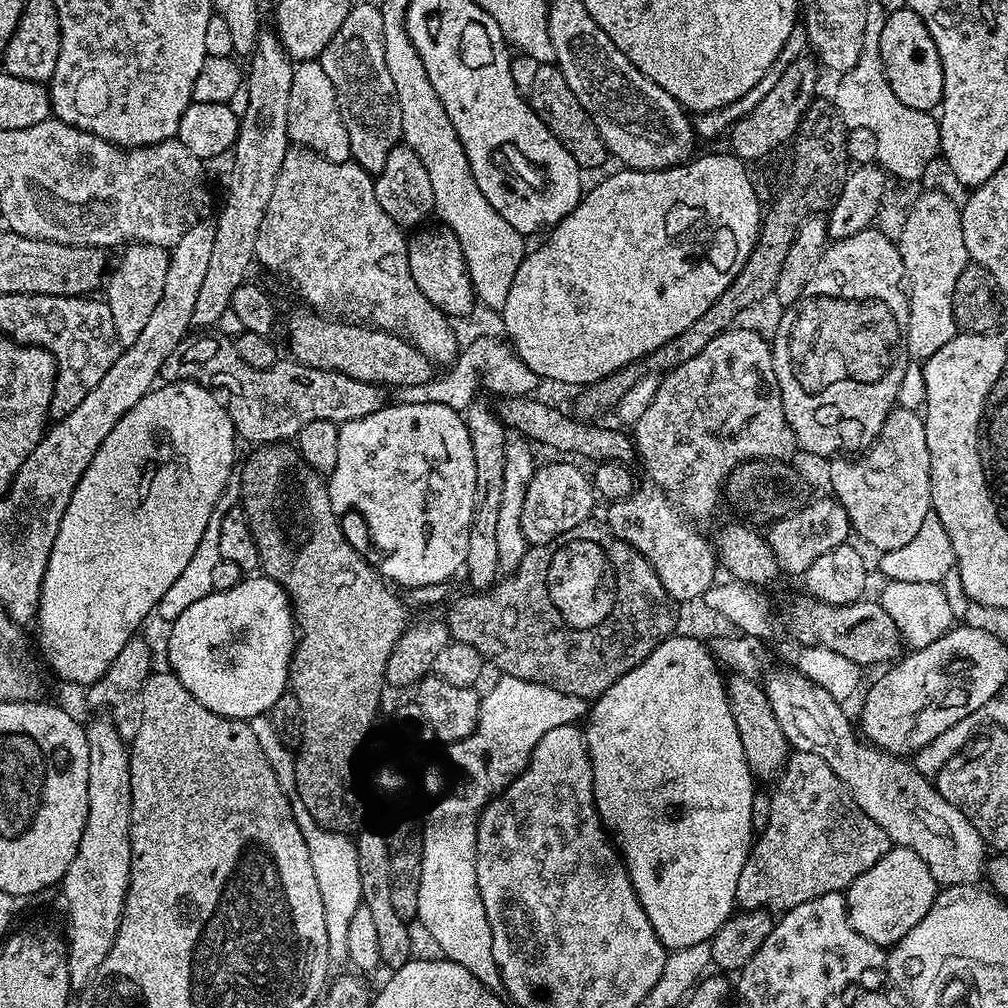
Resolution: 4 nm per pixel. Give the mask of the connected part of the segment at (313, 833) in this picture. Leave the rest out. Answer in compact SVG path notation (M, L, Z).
M296 812L296 825L304 836L306 850L310 854L310 866L314 868L314 878L318 884L318 894L324 911L326 922L326 938L328 939L328 954L331 961L347 959L346 929L350 926L350 918L354 918L354 910L362 906L362 882L358 882L358 854L356 845L347 840L344 832L329 832L320 827L308 813Z

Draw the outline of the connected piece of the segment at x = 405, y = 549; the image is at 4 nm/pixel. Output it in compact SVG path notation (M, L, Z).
M389 403L387 406L378 409L374 414L366 414L362 418L354 418L346 421L345 424L339 425L338 462L327 481L328 497L333 508L337 510L357 508L364 515L373 542L388 555L381 564L378 564L378 571L385 581L391 582L393 585L401 584L404 590L429 585L430 583L445 583L451 581L450 578L456 571L460 572L465 567L467 532L474 505L475 472L475 456L474 450L470 450L468 427L464 424L463 415L459 411L456 413L454 409L447 408L444 404L391 404Z

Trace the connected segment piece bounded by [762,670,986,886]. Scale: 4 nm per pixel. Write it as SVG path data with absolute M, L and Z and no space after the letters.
M789 670L789 672L772 672L767 673L762 687L765 694L770 698L770 706L774 710L774 718L782 726L786 734L789 745L797 752L809 752L818 754L834 770L834 774L847 786L848 792L854 798L856 805L866 813L882 830L886 830L889 841L893 845L901 848L914 850L922 862L930 870L930 874L936 879L937 885L947 886L949 884L976 884L981 879L982 873L986 868L986 845L984 839L974 830L974 826L942 794L937 790L935 783L929 777L922 775L916 769L915 763L906 761L899 755L891 752L883 752L863 739L858 738L854 731L854 724L848 721L848 716L843 712L841 701L830 698L826 690L820 686L814 686L810 678L806 678L801 672Z

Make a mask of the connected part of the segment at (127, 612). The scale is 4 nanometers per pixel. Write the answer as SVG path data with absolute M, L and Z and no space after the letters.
M178 380L175 382L164 382L159 386L153 387L152 391L147 392L142 399L137 402L128 413L124 415L118 422L118 426L114 426L114 430L110 430L110 434L106 434L106 442L102 442L98 446L98 450L94 454L94 458L90 462L90 466L86 466L86 470L80 475L78 486L74 490L74 494L70 498L70 502L66 506L66 510L62 514L62 522L58 526L58 534L54 538L54 546L50 550L48 558L48 569L42 578L42 588L40 590L40 609L38 611L38 625L40 624L40 648L38 644L38 652L42 657L43 663L48 664L61 676L64 680L69 680L72 684L84 684L83 686L91 686L94 682L98 682L98 678L102 678L102 674L106 674L106 670L110 670L110 662L114 662L114 658L118 658L118 650L122 650L122 646L126 646L126 642L131 640L133 636L141 631L140 623L149 615L150 617L156 611L156 603L162 598L162 594L166 594L166 590L170 590L171 584L178 579L178 574L182 574L182 569L190 563L190 558L194 554L194 550L198 547L198 541L202 539L202 533L206 530L206 522L210 522L210 514L216 509L218 498L223 494L224 489L229 487L231 478L234 476L234 465L236 460L236 444L238 445L238 437L236 428L230 422L230 418L226 414L226 410L214 398L214 394L208 389L203 388L200 384L191 384L188 380Z

